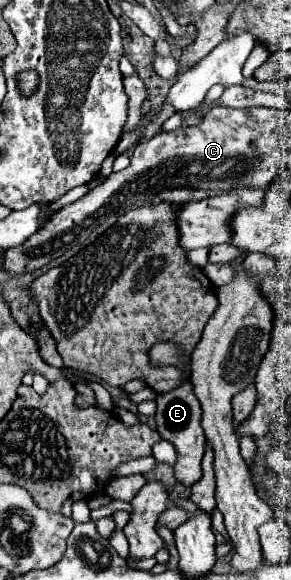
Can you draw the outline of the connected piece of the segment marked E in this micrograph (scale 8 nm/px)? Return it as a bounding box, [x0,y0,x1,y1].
[157,378,205,484]

